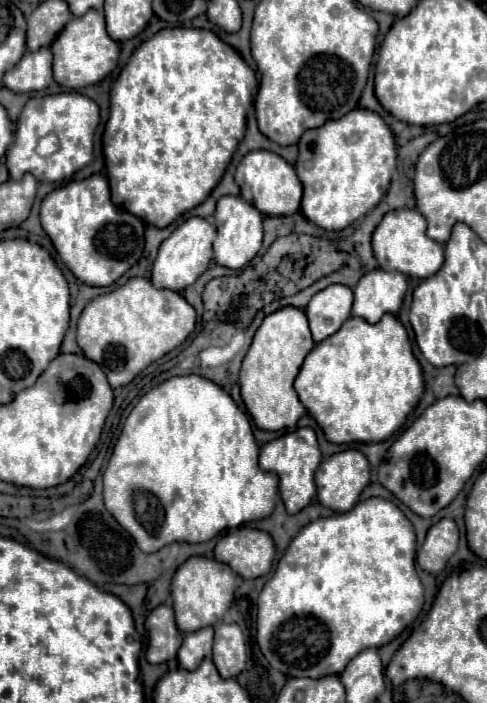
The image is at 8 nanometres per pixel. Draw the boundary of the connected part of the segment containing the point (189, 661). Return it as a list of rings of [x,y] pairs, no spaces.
[[[203,627],[195,633],[187,633],[179,649],[179,665],[183,669],[197,669],[205,657],[211,657],[213,647],[213,627]]]

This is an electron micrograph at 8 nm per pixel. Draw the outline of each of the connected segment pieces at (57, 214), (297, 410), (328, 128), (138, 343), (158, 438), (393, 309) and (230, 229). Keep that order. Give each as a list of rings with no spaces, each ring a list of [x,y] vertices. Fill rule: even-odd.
[[[101,173],[53,189],[41,203],[41,225],[73,275],[95,287],[115,283],[139,261],[145,245],[145,223],[111,203],[107,177]]]
[[[283,307],[263,319],[239,371],[243,403],[259,429],[279,431],[285,427],[295,427],[299,417],[305,413],[293,383],[303,365],[303,359],[313,349],[313,345],[315,341],[311,337],[309,321],[303,309]]]
[[[351,109],[341,119],[327,121],[319,129],[309,129],[299,139],[295,163],[303,183],[301,213],[321,229],[341,231],[371,211],[389,189],[397,165],[395,137],[387,123],[369,109]]]
[[[133,277],[111,293],[87,303],[77,323],[77,345],[85,357],[95,361],[111,387],[123,387],[149,363],[181,345],[195,329],[195,309],[181,293],[155,289],[149,279]]]
[[[201,375],[171,377],[171,379],[163,381],[163,383],[159,383],[157,387],[153,387],[149,393],[145,393],[139,399],[139,403],[133,407],[129,417],[125,419],[121,435],[119,435],[115,447],[113,447],[107,469],[103,473],[103,503],[105,503],[107,511],[115,517],[115,521],[135,539],[137,547],[143,553],[155,553],[155,551],[159,551],[161,547],[165,547],[165,545],[169,545],[173,541],[203,543],[203,541],[213,539],[215,535],[219,535],[225,529],[235,529],[235,527],[239,527],[243,523],[259,521],[263,517],[269,517],[273,513],[277,489],[279,489],[279,477],[275,477],[275,473],[267,473],[265,469],[259,469],[259,445],[257,445],[257,441],[253,437],[249,417],[237,407],[237,403],[231,399],[231,395],[227,391],[223,391],[217,383],[213,383],[211,379],[205,379]]]
[[[373,269],[353,289],[353,315],[377,323],[383,313],[397,313],[407,291],[405,275],[399,271]]]
[[[227,195],[227,197],[221,197],[217,201],[213,221],[217,227],[217,239],[213,243],[215,263],[229,267],[229,269],[241,269],[243,265],[247,265],[257,255],[257,251],[261,249],[263,215],[253,205],[247,205],[247,201],[243,201],[243,197]]]

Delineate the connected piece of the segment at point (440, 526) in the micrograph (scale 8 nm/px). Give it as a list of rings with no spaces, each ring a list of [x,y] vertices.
[[[443,517],[427,531],[427,537],[417,551],[417,565],[429,573],[443,571],[449,557],[457,551],[458,543],[459,529],[455,521]]]

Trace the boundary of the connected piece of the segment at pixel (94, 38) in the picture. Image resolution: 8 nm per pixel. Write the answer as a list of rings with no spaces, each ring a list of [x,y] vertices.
[[[89,9],[83,17],[73,17],[51,45],[53,51],[53,75],[61,87],[81,89],[99,83],[107,77],[119,59],[119,45],[105,31],[105,19],[99,11]]]

